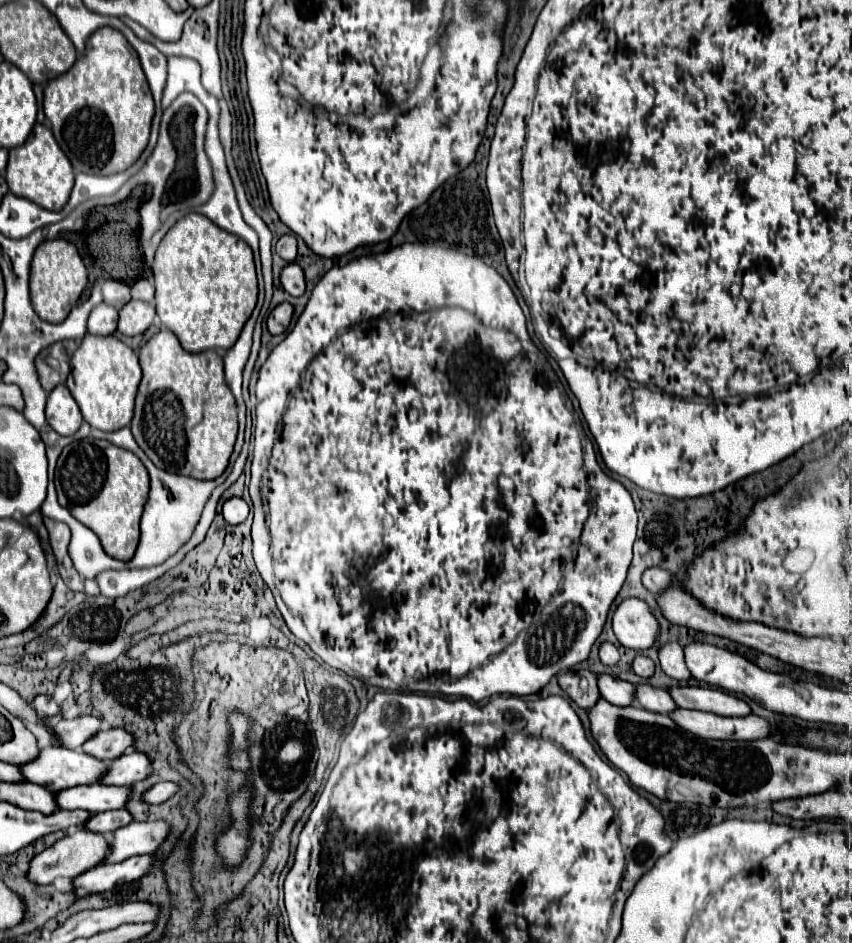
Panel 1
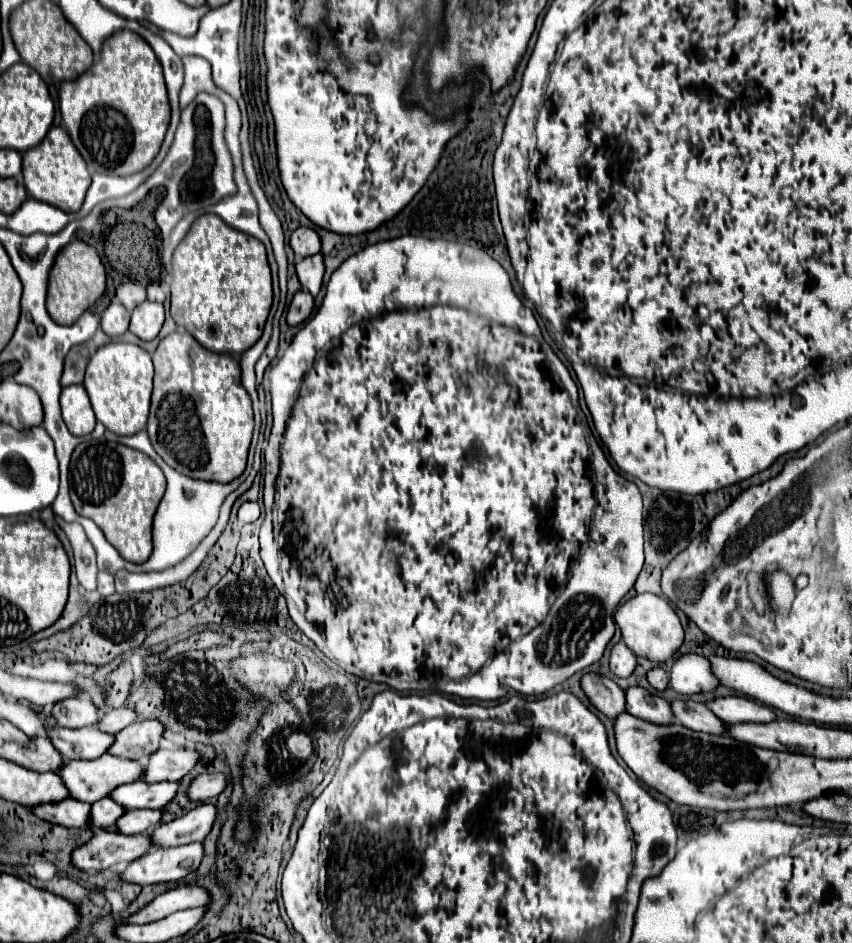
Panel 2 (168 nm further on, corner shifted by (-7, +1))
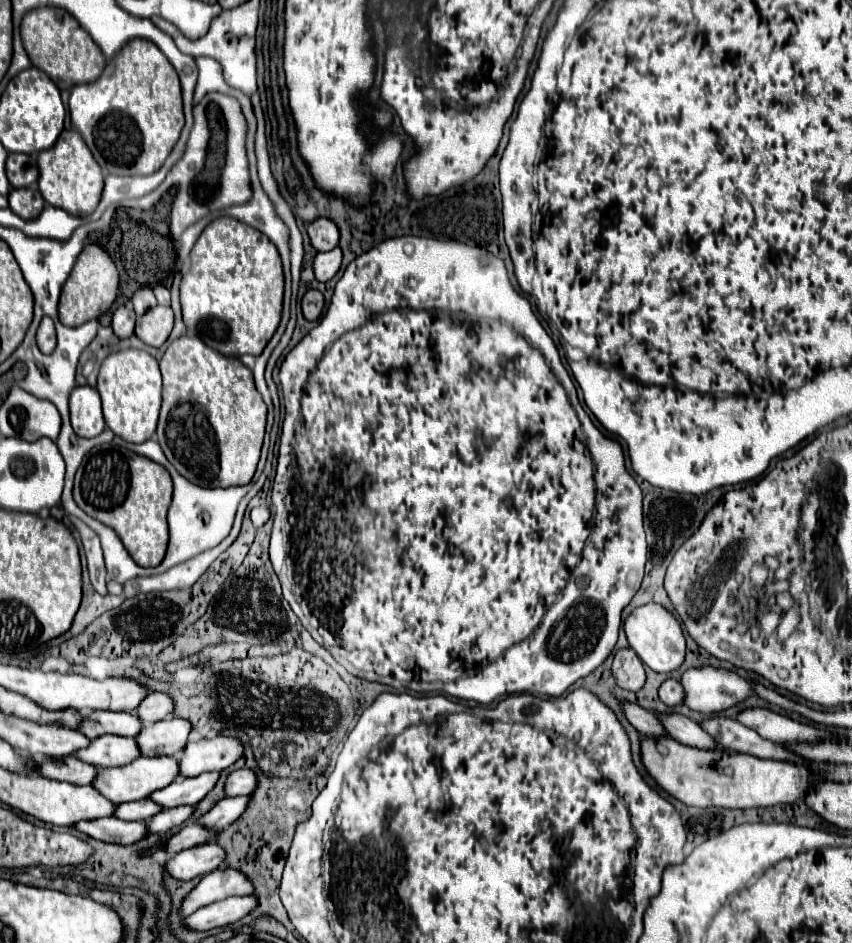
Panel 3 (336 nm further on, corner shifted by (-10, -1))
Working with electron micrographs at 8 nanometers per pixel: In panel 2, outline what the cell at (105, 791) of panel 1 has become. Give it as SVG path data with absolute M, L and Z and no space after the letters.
M137 780L133 784L125 784L121 788L115 788L109 798L113 798L117 804L121 804L127 810L133 808L163 808L177 792L177 782L157 782L149 784L143 780Z

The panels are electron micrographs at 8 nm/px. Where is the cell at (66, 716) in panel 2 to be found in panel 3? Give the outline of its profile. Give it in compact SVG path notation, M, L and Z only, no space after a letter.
M92 712L84 716L80 732L88 738L98 738L102 734L118 734L118 736L136 736L142 730L140 718L128 712Z

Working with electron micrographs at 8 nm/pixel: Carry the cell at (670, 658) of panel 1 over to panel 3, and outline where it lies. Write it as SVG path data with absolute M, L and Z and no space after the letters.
M712 666L686 670L682 676L682 686L686 690L684 704L690 710L706 716L724 712L754 694L748 680L734 672L722 668L716 670Z

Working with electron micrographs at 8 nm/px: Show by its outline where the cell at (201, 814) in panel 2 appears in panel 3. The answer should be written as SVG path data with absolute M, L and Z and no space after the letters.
M236 796L236 798L224 798L220 800L210 812L206 812L198 824L208 826L210 830L224 830L228 828L236 818L240 818L240 814L244 814L246 806L250 802L250 796Z

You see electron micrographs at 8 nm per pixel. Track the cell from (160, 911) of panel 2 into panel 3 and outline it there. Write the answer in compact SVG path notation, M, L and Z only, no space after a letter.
M228 866L218 868L202 876L200 884L188 894L188 898L182 904L182 916L188 916L198 908L226 900L230 896L244 896L252 892L254 892L254 886L248 882L246 874L240 874L240 870L232 870Z

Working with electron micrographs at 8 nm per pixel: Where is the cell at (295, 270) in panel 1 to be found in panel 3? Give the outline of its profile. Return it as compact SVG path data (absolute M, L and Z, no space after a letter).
M338 246L328 252L318 252L314 260L314 274L320 282L328 282L330 278L336 276L340 264L342 264L342 250Z

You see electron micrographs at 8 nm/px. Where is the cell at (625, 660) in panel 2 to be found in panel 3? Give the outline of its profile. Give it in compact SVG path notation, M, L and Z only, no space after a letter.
M624 648L624 650L618 650L614 654L612 674L614 674L616 684L620 688L632 690L632 692L638 692L646 682L644 664L642 664L642 660L638 658L638 654L632 648Z

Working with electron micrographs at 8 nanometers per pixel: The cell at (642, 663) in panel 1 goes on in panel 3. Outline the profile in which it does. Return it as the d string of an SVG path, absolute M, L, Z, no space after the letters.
M666 680L662 686L660 686L660 700L666 704L666 706L680 706L684 702L684 688L678 680Z

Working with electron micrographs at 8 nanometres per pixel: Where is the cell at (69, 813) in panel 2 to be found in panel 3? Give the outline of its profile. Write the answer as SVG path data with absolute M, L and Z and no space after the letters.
M98 818L90 822L78 822L76 830L90 838L122 846L140 842L148 836L146 822L124 822L120 818Z

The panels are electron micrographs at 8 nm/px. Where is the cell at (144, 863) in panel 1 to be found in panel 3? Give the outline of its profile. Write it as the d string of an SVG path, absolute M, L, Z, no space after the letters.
M216 842L178 852L166 862L166 870L178 880L190 880L216 870L224 862L224 848Z

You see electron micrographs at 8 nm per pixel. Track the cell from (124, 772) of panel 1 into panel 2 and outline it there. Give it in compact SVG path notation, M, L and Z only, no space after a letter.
M159 748L149 756L149 762L145 766L145 782L177 782L181 780L197 762L197 752L191 748L179 748L179 750L163 750Z

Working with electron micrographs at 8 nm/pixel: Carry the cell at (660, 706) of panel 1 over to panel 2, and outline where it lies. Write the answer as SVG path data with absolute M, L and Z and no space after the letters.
M689 698L687 700L673 700L671 708L673 708L675 722L679 722L691 730L711 732L711 734L725 732L725 724L717 716L713 716L713 712L709 712L707 706L701 702L693 702Z

